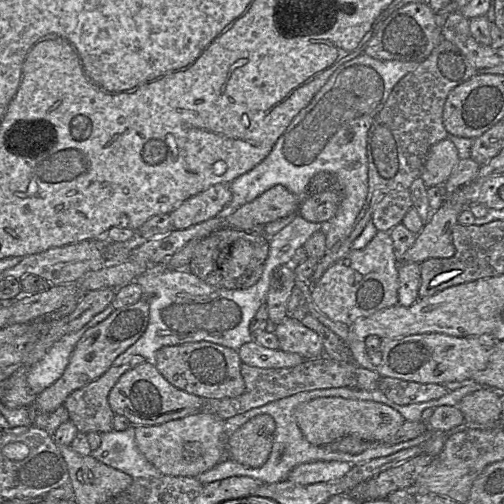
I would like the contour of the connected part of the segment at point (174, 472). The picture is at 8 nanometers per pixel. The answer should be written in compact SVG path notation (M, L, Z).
M197 412L156 426L135 426L139 451L163 476L197 477L223 458L225 420L209 412Z

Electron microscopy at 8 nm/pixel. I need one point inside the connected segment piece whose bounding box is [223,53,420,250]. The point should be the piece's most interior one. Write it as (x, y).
(330, 135)

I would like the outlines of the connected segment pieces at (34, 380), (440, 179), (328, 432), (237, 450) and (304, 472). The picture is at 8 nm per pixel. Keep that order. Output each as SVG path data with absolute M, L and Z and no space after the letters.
M108 305L102 312L96 314L80 330L70 333L57 341L46 355L27 373L27 384L35 395L55 383L68 366L70 356L82 337L91 327L106 319L115 309Z
M448 138L431 146L420 175L425 186L442 186L459 160L458 150Z
M323 397L300 405L296 410L296 421L308 442L314 446L326 446L346 436L380 443L394 435L403 425L405 419L398 411L382 403Z
M266 414L253 417L228 439L230 459L248 468L259 468L269 458L275 432L274 419Z
M338 461L304 463L295 467L287 480L300 485L329 482L343 477L351 468L351 464Z

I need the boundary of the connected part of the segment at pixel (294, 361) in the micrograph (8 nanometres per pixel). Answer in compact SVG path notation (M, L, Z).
M255 340L243 344L237 352L242 363L261 369L292 368L305 361L299 354L265 348Z

